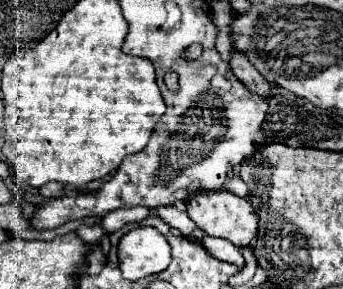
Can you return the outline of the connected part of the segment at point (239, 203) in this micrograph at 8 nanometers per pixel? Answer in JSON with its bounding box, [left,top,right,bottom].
[186,190,258,246]

